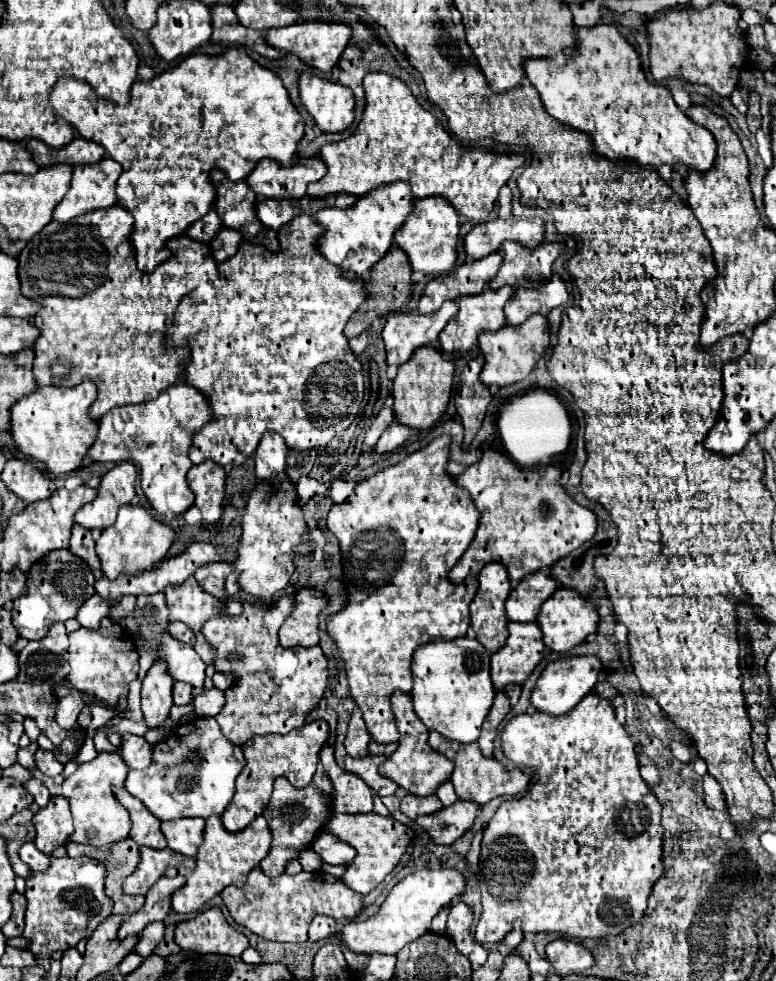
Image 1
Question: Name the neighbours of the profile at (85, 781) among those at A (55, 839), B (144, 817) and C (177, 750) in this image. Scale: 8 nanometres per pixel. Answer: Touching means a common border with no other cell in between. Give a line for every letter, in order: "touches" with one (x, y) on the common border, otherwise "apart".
A: touches (71, 815)
B: touches (123, 806)
C: touches (125, 778)

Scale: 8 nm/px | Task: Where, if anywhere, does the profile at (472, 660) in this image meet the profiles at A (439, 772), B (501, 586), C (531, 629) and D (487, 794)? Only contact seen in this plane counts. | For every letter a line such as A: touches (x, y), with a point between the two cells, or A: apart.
A: touches (417, 716)
B: touches (481, 644)
C: touches (489, 674)
D: touches (451, 740)

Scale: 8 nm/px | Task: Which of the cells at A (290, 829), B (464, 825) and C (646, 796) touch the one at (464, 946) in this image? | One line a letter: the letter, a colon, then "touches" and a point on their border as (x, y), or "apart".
A: apart
B: apart
C: touches (476, 939)

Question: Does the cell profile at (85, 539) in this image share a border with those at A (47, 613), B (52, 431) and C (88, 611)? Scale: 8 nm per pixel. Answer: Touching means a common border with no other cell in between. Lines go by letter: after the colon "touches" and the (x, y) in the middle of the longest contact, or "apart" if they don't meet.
A: touches (79, 558)
B: apart
C: apart

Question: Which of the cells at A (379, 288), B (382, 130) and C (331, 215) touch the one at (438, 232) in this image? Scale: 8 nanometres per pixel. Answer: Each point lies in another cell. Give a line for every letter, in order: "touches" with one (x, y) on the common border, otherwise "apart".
A: touches (406, 255)
B: touches (446, 200)
C: touches (403, 220)

